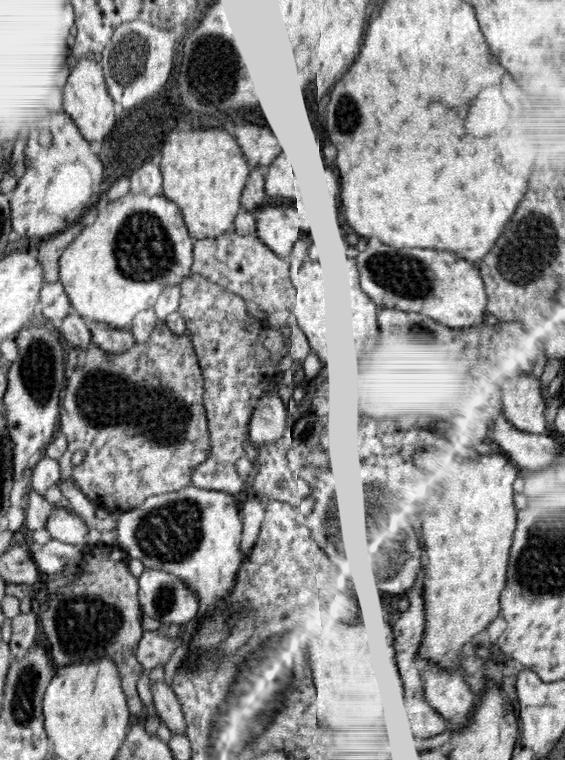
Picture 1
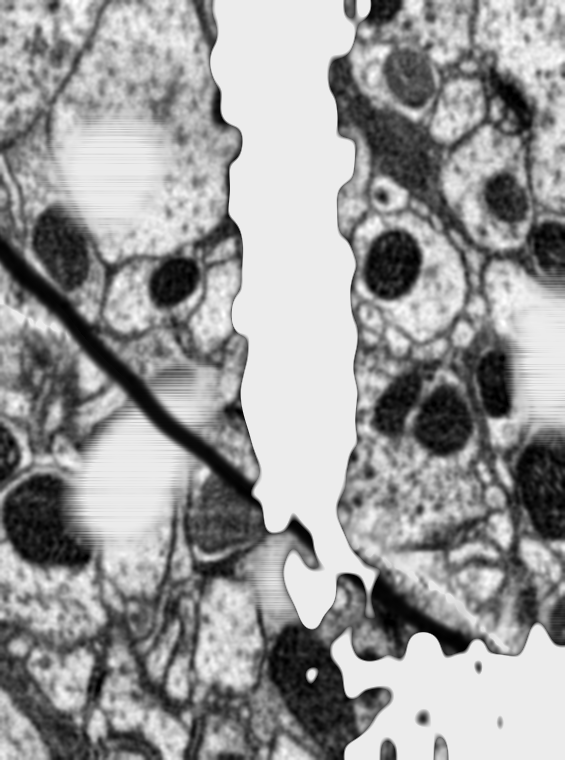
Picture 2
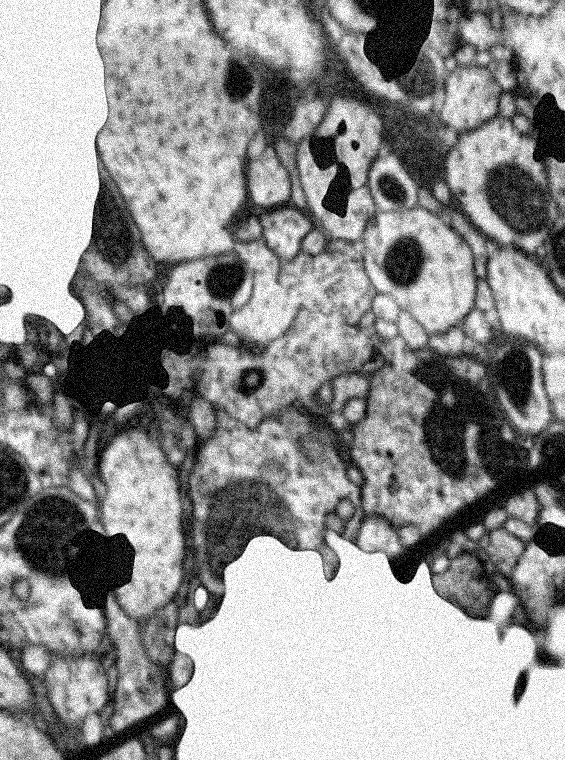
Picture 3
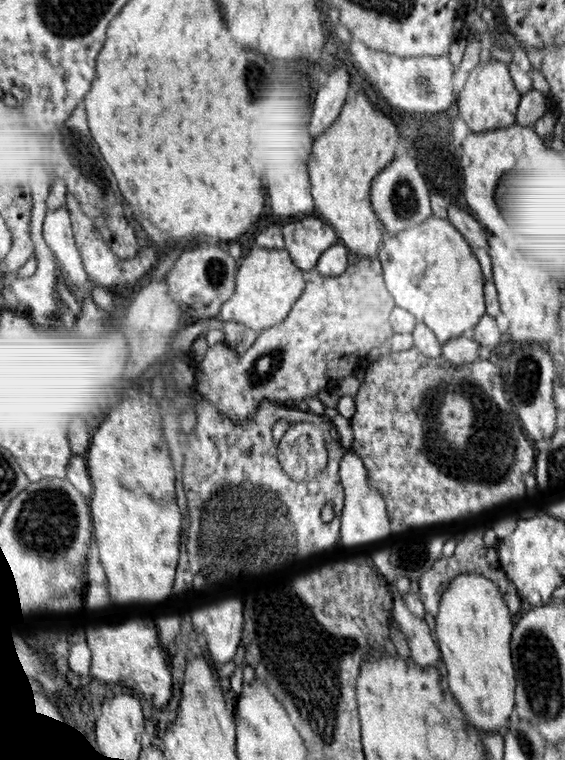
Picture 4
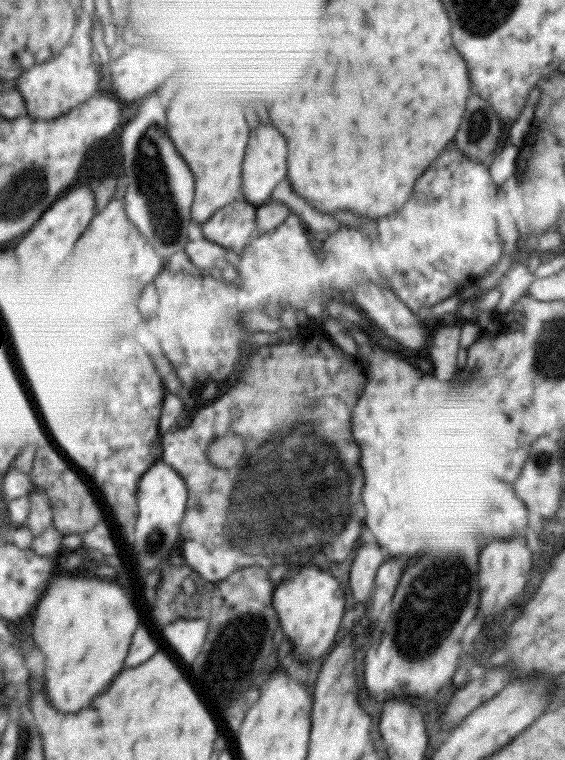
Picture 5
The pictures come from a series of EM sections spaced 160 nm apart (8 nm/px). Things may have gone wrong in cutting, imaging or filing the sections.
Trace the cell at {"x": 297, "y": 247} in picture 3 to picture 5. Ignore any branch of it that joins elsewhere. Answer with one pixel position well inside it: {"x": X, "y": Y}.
{"x": 231, "y": 227}

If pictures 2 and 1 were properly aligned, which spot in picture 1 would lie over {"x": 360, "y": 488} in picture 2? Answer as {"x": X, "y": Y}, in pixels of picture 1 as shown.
{"x": 168, "y": 456}

